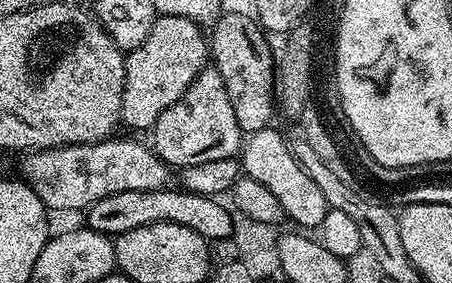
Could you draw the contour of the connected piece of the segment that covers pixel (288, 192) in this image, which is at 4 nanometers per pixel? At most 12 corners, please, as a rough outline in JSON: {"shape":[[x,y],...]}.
{"shape":[[277,127],[248,134],[244,176],[313,231],[330,209]]}

